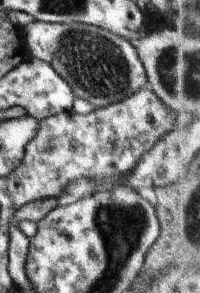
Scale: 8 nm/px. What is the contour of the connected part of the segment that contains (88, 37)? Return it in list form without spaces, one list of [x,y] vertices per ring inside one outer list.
[[[36,21],[25,26],[25,40],[31,56],[46,62],[71,87],[77,98],[89,101],[93,108],[101,108],[121,102],[148,84],[148,78],[135,44],[107,29],[81,23],[45,23]]]

